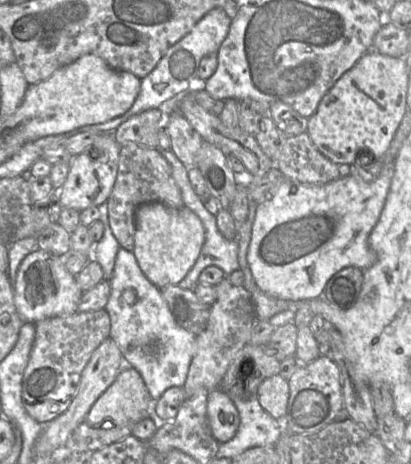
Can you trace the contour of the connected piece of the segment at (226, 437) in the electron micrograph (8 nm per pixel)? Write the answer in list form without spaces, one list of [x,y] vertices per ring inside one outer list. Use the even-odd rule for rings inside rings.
[[[214,388],[208,393],[207,418],[211,433],[219,443],[231,440],[240,424],[236,406],[221,388]]]

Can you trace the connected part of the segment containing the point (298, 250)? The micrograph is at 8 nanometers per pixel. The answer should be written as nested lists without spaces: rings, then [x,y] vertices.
[[[384,166],[381,175],[372,182],[363,182],[350,175],[331,182],[310,185],[285,179],[270,200],[257,204],[247,262],[255,285],[265,294],[289,301],[304,301],[322,297],[329,279],[348,266],[367,269],[377,257],[368,244],[368,236],[379,220],[389,192],[392,166]]]

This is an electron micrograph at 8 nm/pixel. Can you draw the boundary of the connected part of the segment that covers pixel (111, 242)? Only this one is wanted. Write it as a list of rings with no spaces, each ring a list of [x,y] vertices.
[[[107,203],[98,206],[99,219],[104,224],[104,234],[102,239],[96,243],[92,251],[92,259],[97,261],[103,269],[104,280],[110,280],[113,274],[115,259],[120,245],[113,235],[109,225]]]

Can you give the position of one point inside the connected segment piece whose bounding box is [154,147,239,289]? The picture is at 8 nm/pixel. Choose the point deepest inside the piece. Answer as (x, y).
(217, 251)

